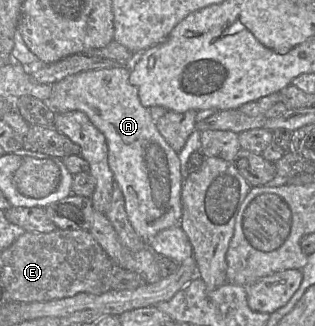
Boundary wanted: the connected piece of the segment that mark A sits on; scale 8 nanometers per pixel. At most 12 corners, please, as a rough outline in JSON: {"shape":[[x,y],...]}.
{"shape":[[129,67],[51,84],[54,113],[102,132],[145,241],[182,217],[183,177]]}

